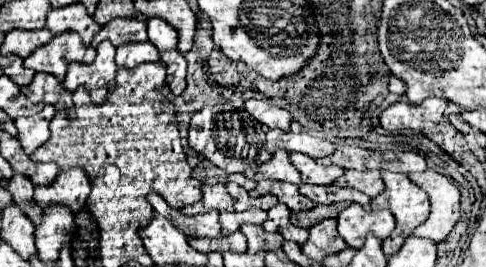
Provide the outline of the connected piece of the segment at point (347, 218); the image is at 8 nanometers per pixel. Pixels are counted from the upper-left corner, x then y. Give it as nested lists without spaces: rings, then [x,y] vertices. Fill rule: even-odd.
[[[351,204],[345,208],[339,218],[339,234],[347,242],[347,246],[359,250],[365,244],[367,234],[375,234],[379,240],[385,240],[389,232],[393,232],[395,218],[389,210],[367,212],[359,204]]]

